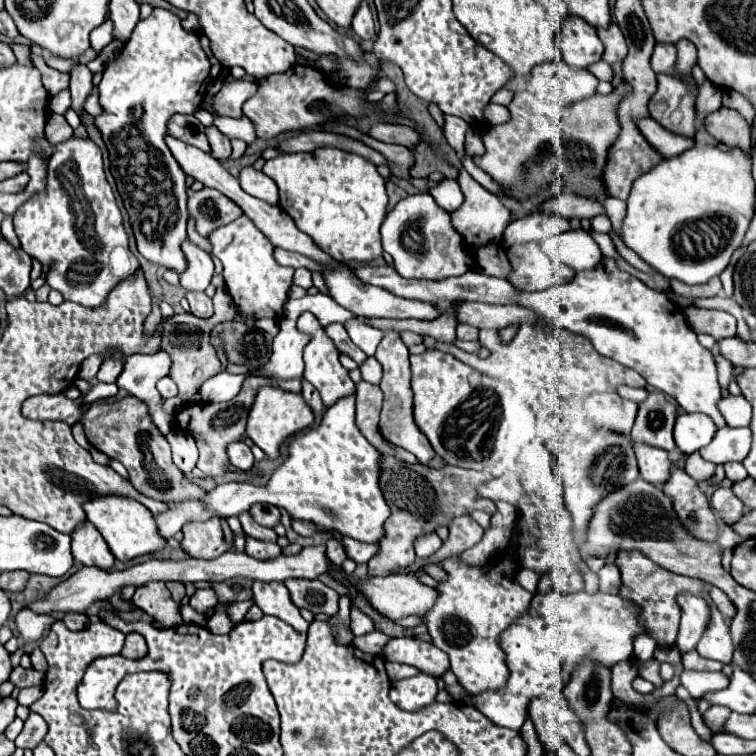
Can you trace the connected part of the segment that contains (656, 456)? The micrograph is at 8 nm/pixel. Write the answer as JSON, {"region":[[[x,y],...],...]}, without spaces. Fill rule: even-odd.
{"region":[[[633,442],[633,452],[637,456],[639,474],[647,482],[651,482],[655,486],[661,486],[669,478],[671,460],[669,460],[669,454],[665,450],[643,444],[643,442]]]}

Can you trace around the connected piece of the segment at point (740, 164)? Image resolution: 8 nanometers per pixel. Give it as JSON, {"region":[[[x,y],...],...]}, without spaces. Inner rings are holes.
{"region":[[[695,144],[681,156],[661,160],[645,176],[633,182],[627,198],[627,214],[623,218],[621,238],[627,248],[631,248],[643,262],[647,262],[665,278],[675,278],[685,284],[705,284],[727,268],[731,254],[741,246],[741,240],[753,218],[753,204],[755,182],[751,176],[751,158],[739,148],[723,152],[715,146]],[[713,216],[727,216],[733,222],[733,240],[723,252],[697,258],[689,256],[677,246],[675,236],[687,222]]]}

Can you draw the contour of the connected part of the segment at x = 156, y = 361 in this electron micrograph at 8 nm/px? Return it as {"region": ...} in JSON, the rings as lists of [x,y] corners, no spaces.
{"region":[[[157,352],[153,356],[129,356],[125,358],[125,368],[117,380],[119,388],[125,388],[131,396],[145,403],[151,422],[161,432],[169,432],[166,438],[171,434],[179,436],[179,432],[182,432],[173,425],[175,417],[163,410],[162,397],[155,388],[157,380],[169,374],[171,364],[173,362],[167,352]]]}

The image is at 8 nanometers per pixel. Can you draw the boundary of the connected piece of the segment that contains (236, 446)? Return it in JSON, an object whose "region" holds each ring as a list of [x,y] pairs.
{"region":[[[233,442],[233,444],[229,444],[227,458],[239,470],[251,470],[253,464],[255,464],[253,454],[251,454],[251,450],[249,450],[249,446],[245,442]]]}

